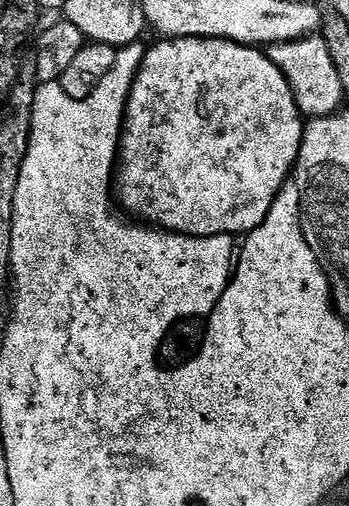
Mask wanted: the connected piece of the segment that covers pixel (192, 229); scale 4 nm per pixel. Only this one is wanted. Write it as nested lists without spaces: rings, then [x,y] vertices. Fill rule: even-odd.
[[[225,38],[157,40],[153,47],[150,45],[146,49],[145,58],[141,61],[141,69],[137,71],[129,93],[129,102],[125,105],[125,125],[121,127],[119,169],[115,174],[116,197],[126,211],[130,210],[128,213],[134,219],[144,220],[163,230],[172,230],[174,234],[186,234],[192,238],[210,238],[220,234],[244,236],[255,228],[259,228],[263,220],[267,220],[267,212],[271,212],[271,204],[275,204],[275,196],[279,196],[286,182],[290,181],[297,165],[304,131],[305,122],[295,96],[283,74],[269,59],[268,53],[252,46],[243,46],[240,42],[228,42]]]

